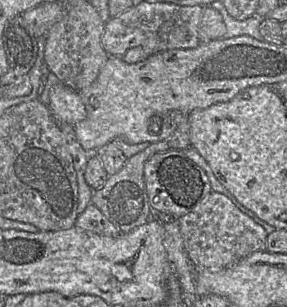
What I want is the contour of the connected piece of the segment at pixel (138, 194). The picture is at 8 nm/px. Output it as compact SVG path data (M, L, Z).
M168 140L150 143L146 149L128 158L124 167L116 174L109 176L101 188L94 190L91 203L100 209L121 232L128 232L139 227L153 216L154 212L149 204L145 188L144 166L152 155L169 148Z

